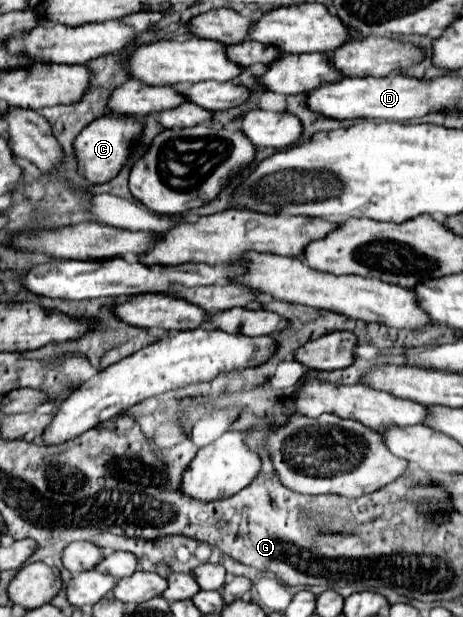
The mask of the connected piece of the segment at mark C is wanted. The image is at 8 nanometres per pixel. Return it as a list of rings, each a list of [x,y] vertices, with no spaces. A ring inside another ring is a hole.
[[[98,116],[94,122],[90,122],[80,136],[74,142],[74,150],[78,154],[80,162],[80,174],[90,182],[90,184],[102,184],[110,182],[112,178],[118,176],[122,166],[126,164],[130,156],[130,148],[134,140],[142,134],[142,124],[136,118],[126,118],[126,116]]]

